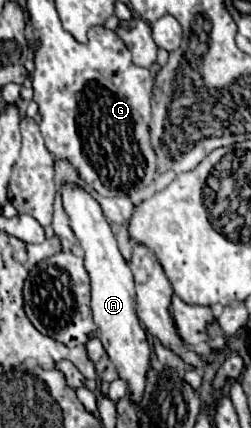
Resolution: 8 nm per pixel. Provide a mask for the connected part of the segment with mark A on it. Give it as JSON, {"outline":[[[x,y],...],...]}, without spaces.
{"outline":[[[64,183],[60,189],[64,211],[70,219],[70,227],[84,249],[84,267],[92,281],[92,317],[100,331],[100,341],[106,349],[106,355],[116,367],[116,373],[122,381],[128,383],[128,397],[134,405],[142,401],[146,387],[146,373],[150,369],[150,345],[144,327],[140,325],[134,311],[134,281],[128,263],[118,251],[116,237],[110,229],[108,219],[104,217],[98,201],[74,183]]]}

